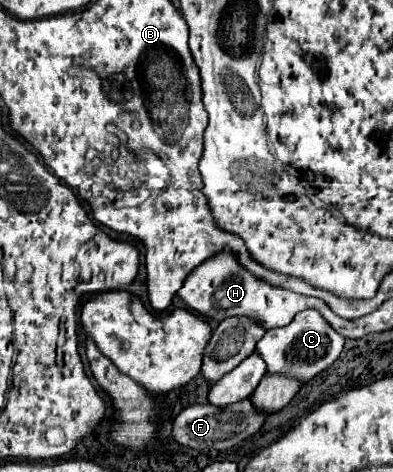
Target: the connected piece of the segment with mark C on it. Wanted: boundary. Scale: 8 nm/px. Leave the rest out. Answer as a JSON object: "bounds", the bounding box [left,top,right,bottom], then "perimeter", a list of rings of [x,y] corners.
{"bounds":[255,310,345,382],"perimeter":[[[305,310],[297,314],[297,318],[293,318],[289,326],[267,330],[265,336],[257,342],[255,352],[265,360],[267,374],[281,374],[299,382],[307,382],[339,358],[343,344],[345,344],[345,338],[341,338],[325,322],[325,318],[317,314],[317,310]]]}

